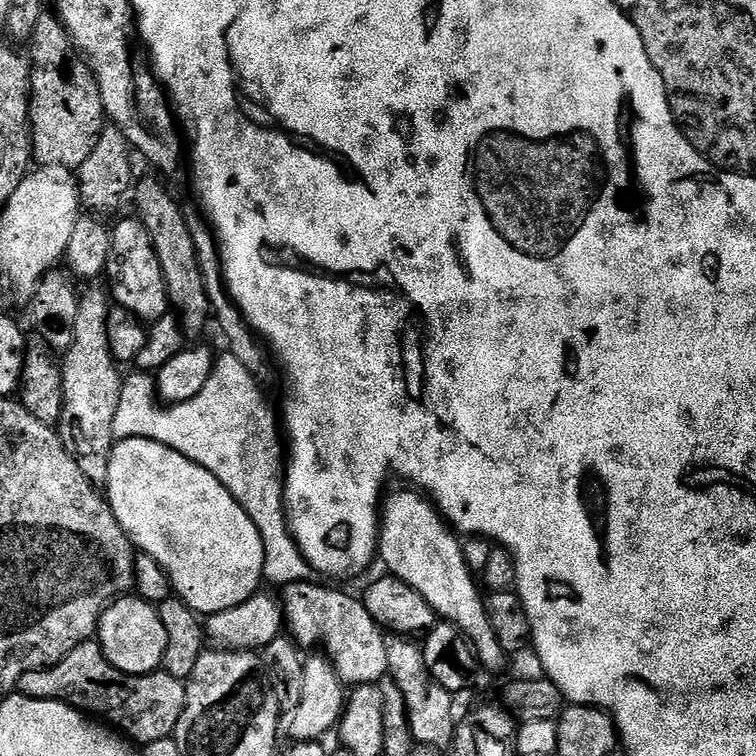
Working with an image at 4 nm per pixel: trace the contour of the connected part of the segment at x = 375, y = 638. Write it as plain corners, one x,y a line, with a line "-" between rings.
312,583
289,584
283,589
284,623
292,639
304,650
314,647
321,640
327,659
331,660
345,685
379,685
380,679
388,676
388,645
385,633
376,625
374,618
370,618
363,599
356,597
355,600
344,592
335,592
332,588
319,588

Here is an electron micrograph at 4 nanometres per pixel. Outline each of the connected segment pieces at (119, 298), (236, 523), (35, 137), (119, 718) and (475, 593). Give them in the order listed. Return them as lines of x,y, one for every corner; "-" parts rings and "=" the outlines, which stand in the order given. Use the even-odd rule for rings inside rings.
139,218
131,219
111,225
112,245
106,273
107,279
112,279
110,296
119,307
126,309
139,321
155,322
170,312
166,278
162,278
162,266
158,266
158,254
154,250
154,242
150,242
146,226
=
146,438
121,440
112,449
108,483
106,485
106,499
108,505
112,508
112,513
116,515
118,522
124,527
124,532
128,536
128,539
132,541
133,545
143,555
154,558
162,565
172,583
173,593
179,599
184,600
186,606
193,608
201,617
207,618
218,614
222,610
230,610
234,606
246,602
251,596
255,596
261,591
260,584
262,585
262,581
264,580
264,547
262,546
262,538
258,534
254,522
246,514
246,510
242,510
240,503
226,490
226,486
222,486
222,482
218,482
218,478
214,478
214,474
210,474
210,470
198,466
190,458
186,458
182,454
178,454
174,450
170,450
166,446
162,446
158,442
147,440
=
43,14
30,41
32,94
28,101
32,155
41,165
58,164
78,170
93,153
106,127
102,94
92,67
77,52
60,17
=
95,639
70,650
70,654
66,654
66,658
52,668
26,673
18,688
23,695
31,696
34,700
61,700
77,712
101,721
109,720
104,722
140,746
172,736
186,706
185,681
163,670
145,676
127,676
106,659
=
408,490
412,492
396,492
392,497
385,499
382,504
382,515
380,518
380,538
378,541
378,556
382,561
384,559
384,564
391,575
398,577
402,582
406,582
410,586
414,586
414,590
418,590
418,594
422,594
422,598
426,598
426,602
430,602
430,606
435,610
437,617
441,621
455,624
456,629
468,639
469,644
472,646
473,652
476,654
477,660
480,661
481,668
484,669
485,673
492,674
492,672
500,672
504,667
507,666
508,660
510,660
509,653
504,652
502,646
499,645
498,635
494,632
494,627
490,624
490,618
488,617
487,610
485,608
485,597
482,595
480,597
481,589
478,587
476,589
476,584
474,581
474,573
468,569
466,566
466,558
464,557
464,549
462,547
461,541
458,539
457,533
453,531
447,520
440,515
435,504
432,503
431,499
425,498
419,491

